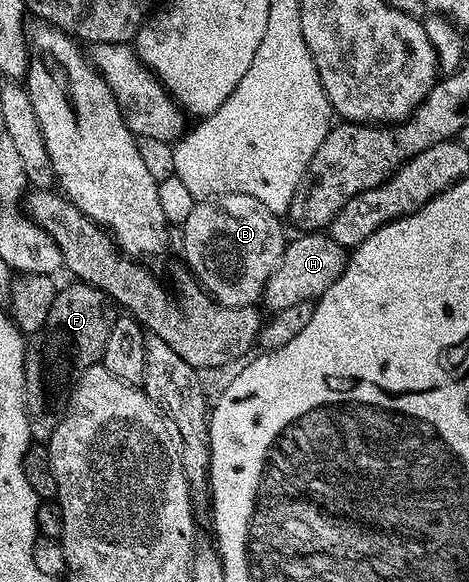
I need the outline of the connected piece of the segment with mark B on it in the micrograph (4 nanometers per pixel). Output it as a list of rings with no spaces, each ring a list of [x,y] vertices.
[[[229,193],[204,198],[196,202],[189,217],[181,224],[184,264],[203,289],[223,306],[254,306],[262,298],[264,285],[286,249],[287,235],[284,235],[280,221],[280,216],[269,211],[255,196]]]

